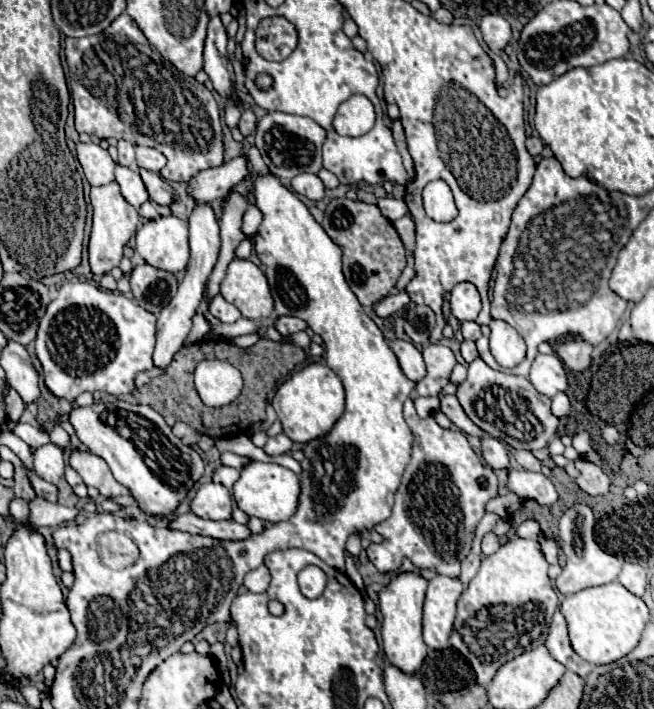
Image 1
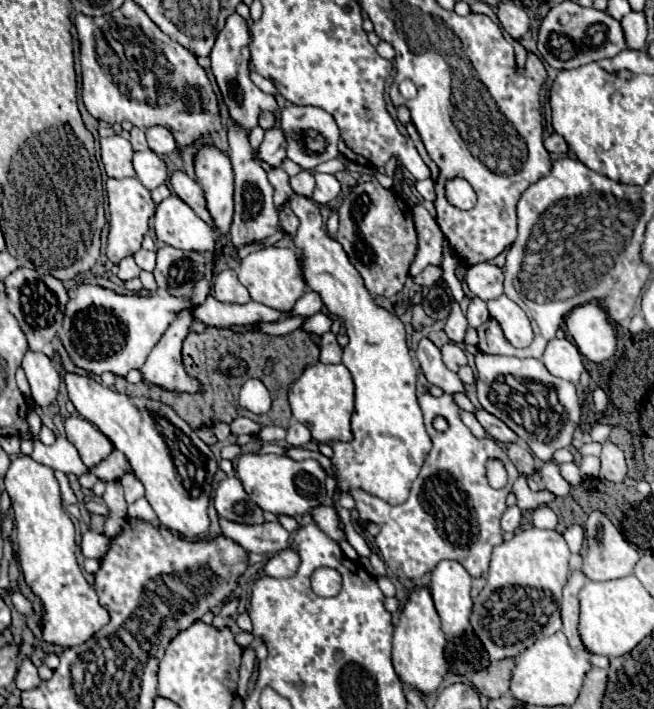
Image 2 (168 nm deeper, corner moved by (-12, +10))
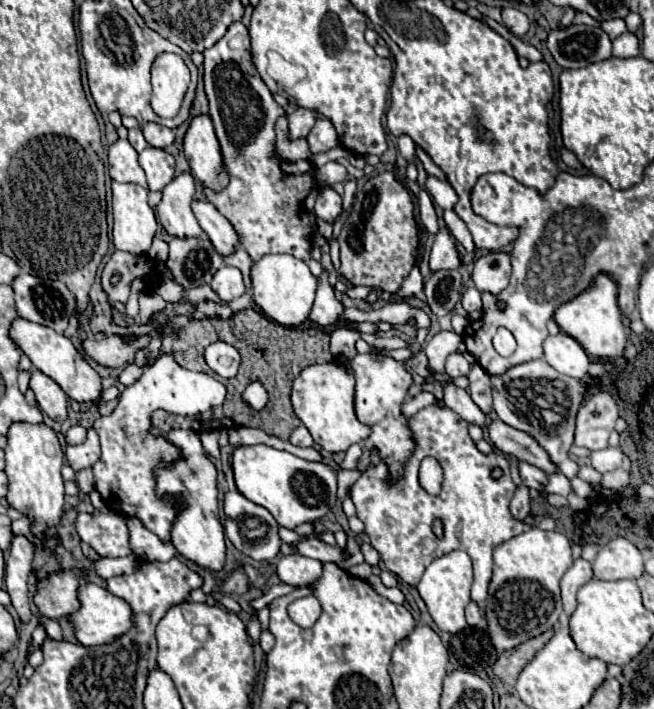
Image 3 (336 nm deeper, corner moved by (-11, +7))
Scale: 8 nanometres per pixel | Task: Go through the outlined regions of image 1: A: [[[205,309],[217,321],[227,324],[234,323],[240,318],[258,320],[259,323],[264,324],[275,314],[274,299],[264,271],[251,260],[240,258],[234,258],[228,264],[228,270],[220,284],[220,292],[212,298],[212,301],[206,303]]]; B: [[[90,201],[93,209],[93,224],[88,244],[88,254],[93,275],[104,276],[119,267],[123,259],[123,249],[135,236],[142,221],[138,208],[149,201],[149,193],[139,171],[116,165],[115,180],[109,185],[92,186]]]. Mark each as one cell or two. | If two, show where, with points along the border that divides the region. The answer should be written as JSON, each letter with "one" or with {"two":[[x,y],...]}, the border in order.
{"A":{"two":[[220,292],[238,309],[242,317]]},"B":{"two":[[115,179],[121,194],[137,208]]}}

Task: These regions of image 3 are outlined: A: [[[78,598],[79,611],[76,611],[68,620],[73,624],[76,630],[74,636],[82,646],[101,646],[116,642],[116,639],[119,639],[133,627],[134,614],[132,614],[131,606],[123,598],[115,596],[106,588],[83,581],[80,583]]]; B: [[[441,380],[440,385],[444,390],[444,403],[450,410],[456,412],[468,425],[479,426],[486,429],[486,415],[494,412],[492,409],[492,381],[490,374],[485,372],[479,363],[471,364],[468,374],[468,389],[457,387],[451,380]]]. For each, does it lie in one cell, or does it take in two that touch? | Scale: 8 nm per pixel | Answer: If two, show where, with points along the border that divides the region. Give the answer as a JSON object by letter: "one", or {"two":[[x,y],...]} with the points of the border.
{"A":"one","B":{"two":[[468,389],[470,398],[485,415]]}}

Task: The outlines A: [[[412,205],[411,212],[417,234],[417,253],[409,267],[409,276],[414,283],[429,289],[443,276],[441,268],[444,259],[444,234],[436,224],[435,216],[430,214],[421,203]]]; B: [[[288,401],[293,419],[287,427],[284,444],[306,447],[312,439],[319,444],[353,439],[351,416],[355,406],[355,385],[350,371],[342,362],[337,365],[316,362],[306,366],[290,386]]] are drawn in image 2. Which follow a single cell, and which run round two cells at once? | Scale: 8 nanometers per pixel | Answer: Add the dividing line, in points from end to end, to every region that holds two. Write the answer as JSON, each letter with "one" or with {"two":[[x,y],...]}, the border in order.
{"A":{"two":[[440,267],[428,265],[412,277]]},"B":{"two":[[293,419],[303,423],[309,430],[312,438]]}}

